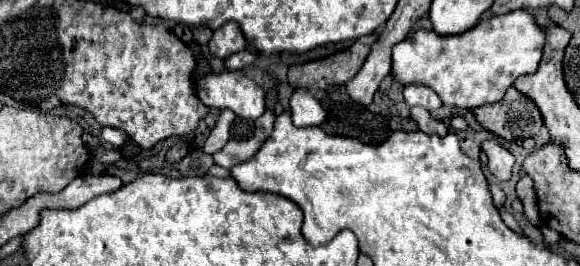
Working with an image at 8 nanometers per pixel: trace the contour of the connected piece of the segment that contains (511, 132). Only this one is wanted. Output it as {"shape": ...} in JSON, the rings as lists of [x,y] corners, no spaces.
{"shape":[[[510,87],[498,103],[482,105],[472,113],[484,129],[506,141],[536,137],[536,133],[544,127],[542,115],[534,101],[522,95],[516,87]]]}

